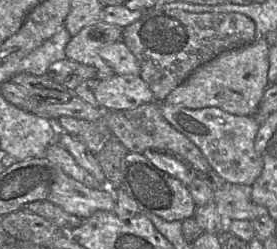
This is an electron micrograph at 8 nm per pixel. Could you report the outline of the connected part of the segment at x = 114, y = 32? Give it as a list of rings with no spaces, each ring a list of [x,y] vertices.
[[[102,19],[91,22],[71,37],[65,47],[66,57],[81,64],[94,66],[98,80],[113,76],[114,70],[100,57],[99,51],[122,40],[123,28]]]

